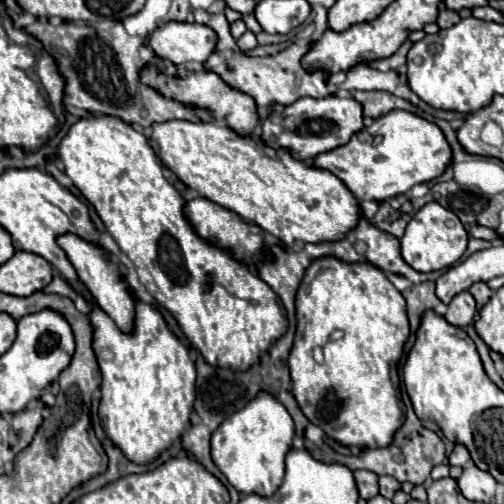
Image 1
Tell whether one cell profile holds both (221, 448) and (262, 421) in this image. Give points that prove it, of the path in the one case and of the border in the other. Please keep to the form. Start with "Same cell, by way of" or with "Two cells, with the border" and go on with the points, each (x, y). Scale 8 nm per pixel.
Same cell, by way of (249, 446)

